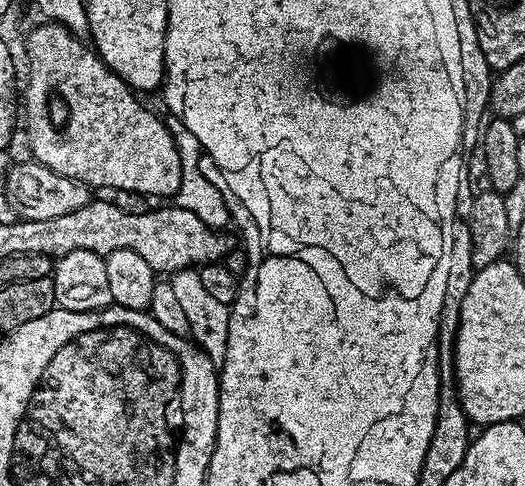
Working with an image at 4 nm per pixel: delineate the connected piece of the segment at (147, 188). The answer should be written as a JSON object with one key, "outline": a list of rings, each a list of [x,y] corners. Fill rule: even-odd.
{"outline":[[[44,21],[42,25],[33,27],[27,34],[27,87],[21,90],[21,114],[27,117],[30,157],[61,176],[84,182],[89,188],[108,186],[111,192],[132,190],[155,200],[170,199],[181,188],[181,160],[170,125],[162,122],[153,111],[146,110],[135,99],[138,97],[131,87],[100,60],[84,39],[75,37],[57,22]],[[54,90],[67,105],[67,131],[64,134],[51,123],[51,110],[47,107]]]}

